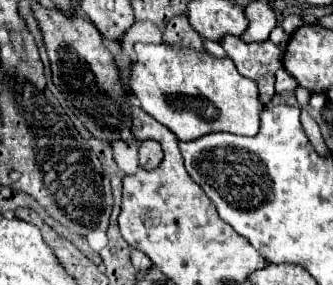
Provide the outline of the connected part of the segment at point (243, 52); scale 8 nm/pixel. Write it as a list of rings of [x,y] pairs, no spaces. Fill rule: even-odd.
[[[223,36],[221,46],[227,56],[235,62],[237,70],[257,82],[259,102],[269,104],[275,94],[275,72],[283,66],[283,50],[279,50],[271,40],[245,44],[237,36]]]

